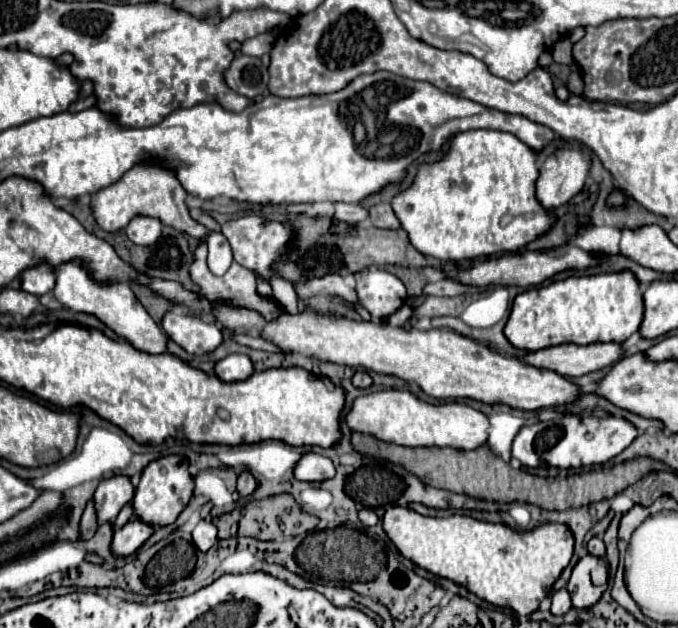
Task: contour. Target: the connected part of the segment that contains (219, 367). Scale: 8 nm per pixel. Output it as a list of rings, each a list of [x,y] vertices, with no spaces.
[[[230,354],[216,364],[216,376],[224,382],[248,380],[254,374],[254,364],[246,354]]]

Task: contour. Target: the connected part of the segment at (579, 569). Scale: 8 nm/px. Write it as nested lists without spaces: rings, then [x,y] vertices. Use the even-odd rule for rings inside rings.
[[[586,554],[584,558],[580,558],[580,562],[574,566],[572,576],[568,580],[566,590],[572,596],[572,604],[578,610],[588,610],[590,606],[594,606],[594,602],[598,602],[598,598],[604,594],[606,586],[594,586],[590,582],[590,570],[592,564],[596,564],[598,558]]]

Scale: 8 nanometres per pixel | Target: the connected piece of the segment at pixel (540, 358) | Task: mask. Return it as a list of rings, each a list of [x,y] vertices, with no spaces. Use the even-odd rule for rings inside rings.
[[[560,344],[552,348],[542,348],[536,352],[528,352],[522,362],[534,368],[546,368],[560,376],[584,376],[588,372],[606,368],[614,364],[622,356],[622,346],[608,344]]]

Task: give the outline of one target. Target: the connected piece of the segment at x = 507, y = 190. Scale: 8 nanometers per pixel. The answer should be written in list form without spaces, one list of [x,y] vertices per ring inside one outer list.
[[[470,130],[452,138],[450,150],[440,162],[422,164],[412,186],[392,200],[392,208],[414,248],[434,260],[462,262],[498,252],[520,250],[552,226],[548,210],[544,210],[534,196],[536,178],[536,152],[532,152],[514,134],[498,130]]]

